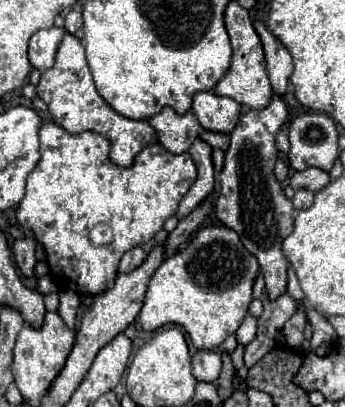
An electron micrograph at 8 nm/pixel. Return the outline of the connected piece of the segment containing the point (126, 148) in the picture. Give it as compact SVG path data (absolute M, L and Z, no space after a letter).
M65 34L61 40L61 46L55 56L53 68L45 70L41 74L41 82L37 84L37 96L49 106L49 112L53 114L55 122L65 128L71 134L77 132L99 132L107 138L111 138L111 162L117 166L131 166L133 158L149 144L157 142L155 130L149 126L147 120L131 120L121 114L117 114L95 90L87 60L85 60L85 48L83 44L73 36Z

